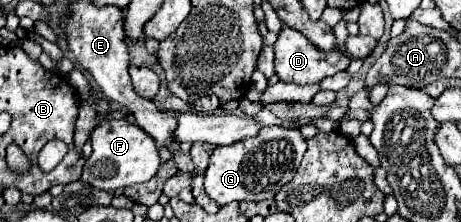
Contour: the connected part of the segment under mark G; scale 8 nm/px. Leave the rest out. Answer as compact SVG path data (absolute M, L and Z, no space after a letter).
M265 127L257 137L233 143L229 147L217 147L209 159L205 171L205 191L219 205L231 201L263 201L273 199L283 185L287 185L305 155L307 143L297 129Z

